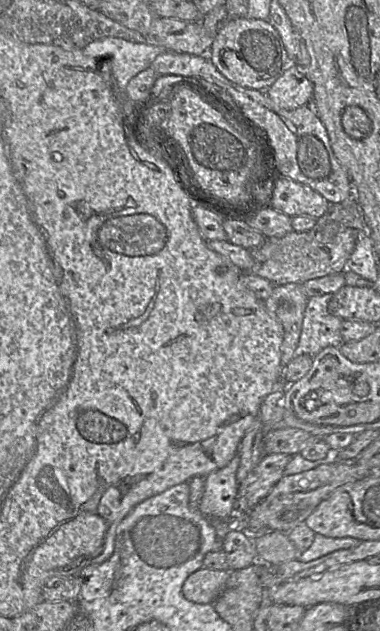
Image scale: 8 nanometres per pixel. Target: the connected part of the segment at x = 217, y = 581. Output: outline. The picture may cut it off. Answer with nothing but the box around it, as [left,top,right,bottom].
[182,568,230,604]

